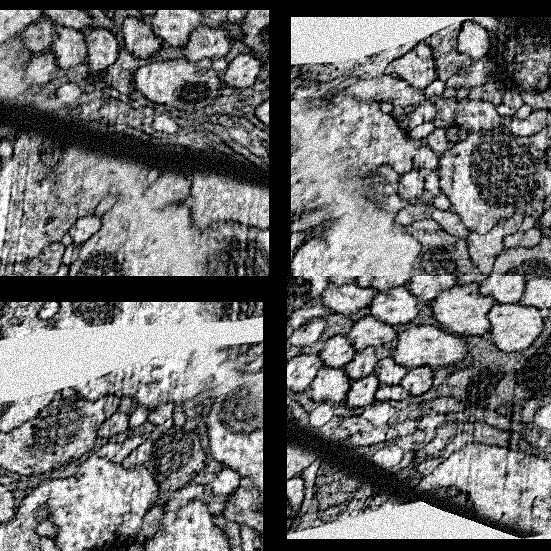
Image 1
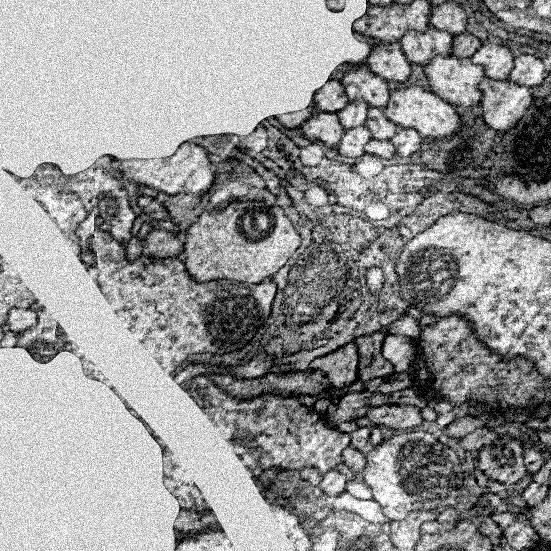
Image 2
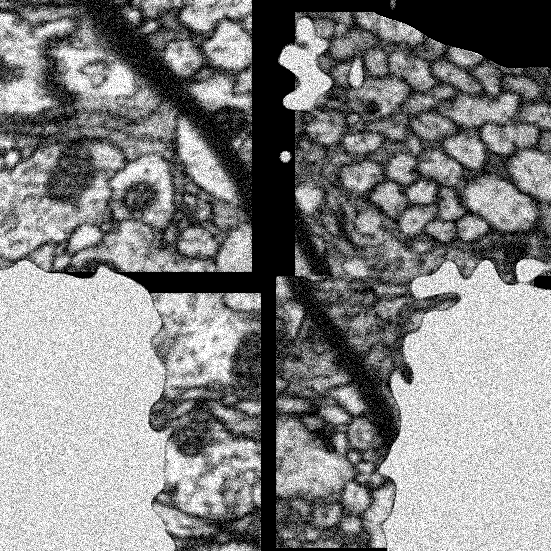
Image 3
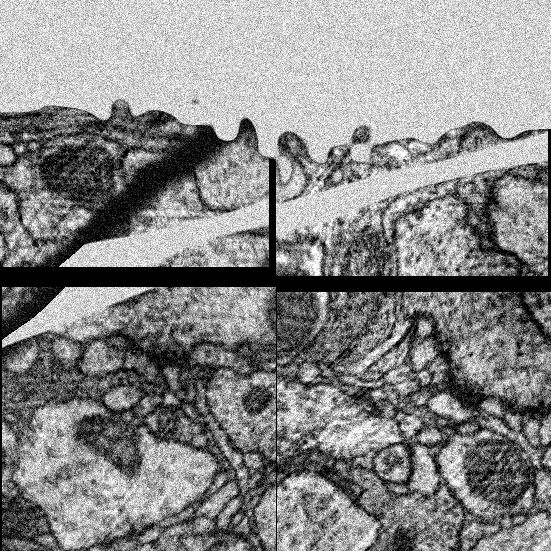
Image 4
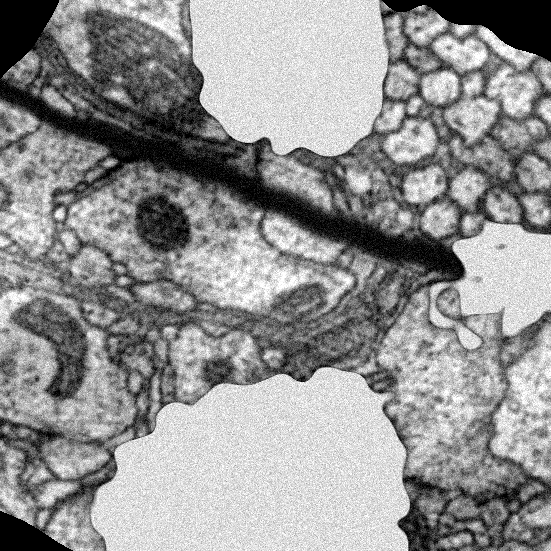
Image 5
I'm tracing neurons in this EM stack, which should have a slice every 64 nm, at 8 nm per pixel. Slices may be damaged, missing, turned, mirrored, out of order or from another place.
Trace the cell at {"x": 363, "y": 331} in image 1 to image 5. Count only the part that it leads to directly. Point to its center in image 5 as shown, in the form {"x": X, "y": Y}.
{"x": 504, "y": 209}

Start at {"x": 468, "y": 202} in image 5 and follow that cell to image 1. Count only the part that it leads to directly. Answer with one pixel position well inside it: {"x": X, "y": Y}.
{"x": 336, "y": 352}

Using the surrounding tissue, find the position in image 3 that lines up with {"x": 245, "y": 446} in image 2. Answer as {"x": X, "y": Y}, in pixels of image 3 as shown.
{"x": 237, "y": 485}

